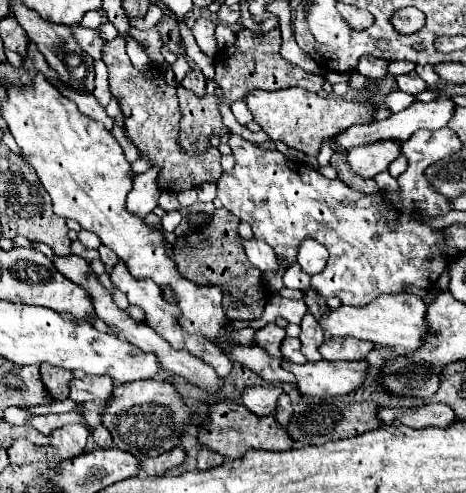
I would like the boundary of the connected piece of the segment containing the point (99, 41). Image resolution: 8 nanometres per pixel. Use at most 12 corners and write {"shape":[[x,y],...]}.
{"shape":[[73,27],[73,37],[93,57],[103,57],[105,39],[97,29]]}

